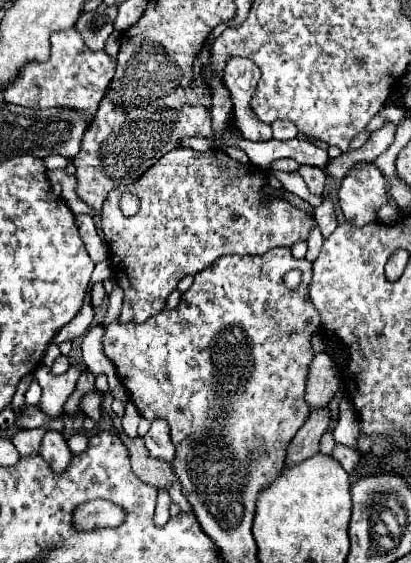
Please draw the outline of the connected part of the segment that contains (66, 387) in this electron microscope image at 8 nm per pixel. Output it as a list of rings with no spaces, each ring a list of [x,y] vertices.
[[[41,365],[39,371],[35,373],[41,389],[43,389],[43,395],[41,395],[41,411],[45,411],[51,419],[53,417],[59,417],[61,415],[61,409],[65,405],[65,401],[69,399],[69,395],[73,393],[75,389],[75,383],[79,379],[79,375],[83,373],[83,367],[79,365],[71,365],[67,369],[67,373],[55,377],[51,375],[51,369]]]

